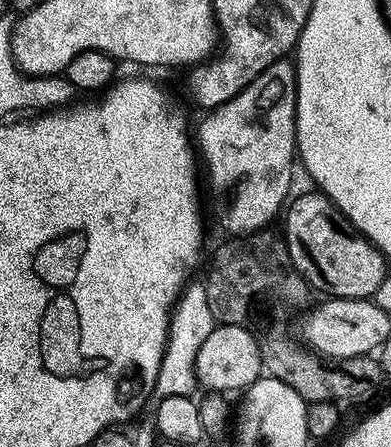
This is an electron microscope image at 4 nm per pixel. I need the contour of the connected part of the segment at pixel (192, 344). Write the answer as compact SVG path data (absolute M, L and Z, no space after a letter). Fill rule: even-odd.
M191 282L183 290L181 299L178 300L170 316L170 330L166 341L166 352L162 358L162 365L158 380L153 389L153 394L158 399L172 397L173 395L190 395L196 387L194 362L200 353L200 345L208 341L208 335L214 331L216 321L212 317L212 309L208 309L206 288L201 282Z

